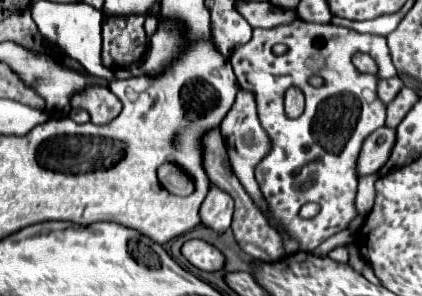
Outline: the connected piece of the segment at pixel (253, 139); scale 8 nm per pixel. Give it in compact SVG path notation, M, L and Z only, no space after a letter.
M240 90L230 112L226 114L226 118L222 120L220 124L222 128L222 136L226 140L226 146L228 146L228 156L230 156L230 162L232 162L232 170L234 174L238 176L240 184L246 188L246 192L250 194L250 198L254 200L254 204L262 210L262 214L266 216L268 212L268 204L258 188L258 182L254 178L254 166L264 158L264 154L268 154L270 150L270 140L268 140L268 134L262 130L260 122L258 122L258 114L256 114L256 98L252 92L248 90Z

